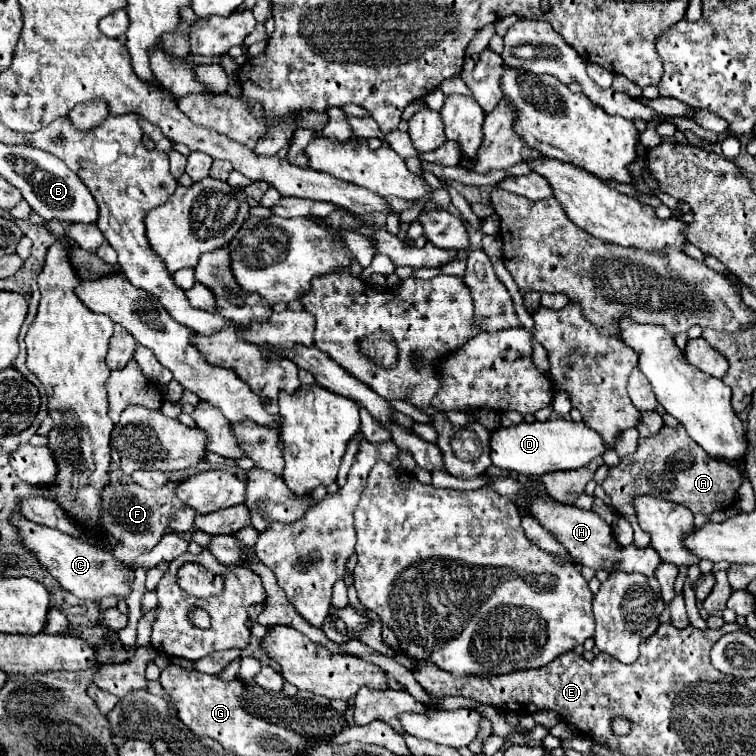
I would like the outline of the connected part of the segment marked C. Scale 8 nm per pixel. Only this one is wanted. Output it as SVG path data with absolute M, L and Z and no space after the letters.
M20 514L14 516L14 524L18 528L18 536L22 538L22 544L32 554L36 554L40 564L60 582L62 588L66 588L74 596L82 600L94 600L94 602L100 602L102 598L108 596L116 596L118 600L126 600L130 596L134 586L134 568L124 562L118 562L110 552L80 542L48 526L40 526L30 520L24 520L24 516Z

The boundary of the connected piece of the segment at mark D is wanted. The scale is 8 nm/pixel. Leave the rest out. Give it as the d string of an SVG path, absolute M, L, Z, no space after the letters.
M566 418L518 424L510 428L498 428L490 438L490 458L492 464L502 470L514 470L524 476L542 476L556 470L576 470L586 466L592 458L602 456L608 446L596 430L588 428L584 422L574 422Z

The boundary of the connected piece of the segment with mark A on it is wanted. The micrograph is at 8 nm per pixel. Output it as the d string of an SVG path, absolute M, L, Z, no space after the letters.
M664 426L656 436L640 438L638 450L632 456L620 460L618 466L610 468L602 488L612 500L614 510L620 516L636 516L632 500L636 496L656 496L676 504L684 504L692 514L710 516L714 510L724 510L736 500L740 486L740 474L734 466L710 458L684 430L684 426Z

